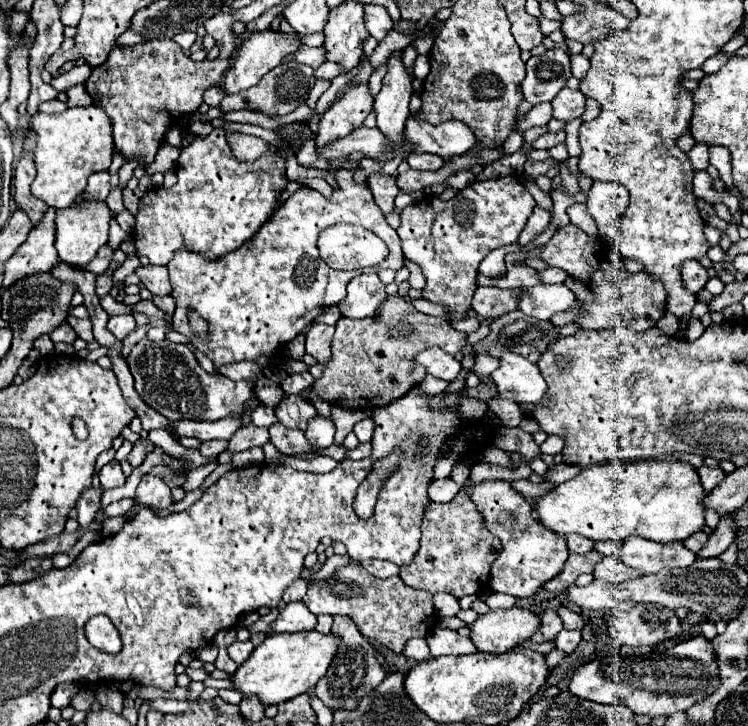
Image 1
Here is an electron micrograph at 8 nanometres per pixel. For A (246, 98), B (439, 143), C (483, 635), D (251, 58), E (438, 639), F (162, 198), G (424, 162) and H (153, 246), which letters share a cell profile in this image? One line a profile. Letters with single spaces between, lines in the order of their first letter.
A
B
C
D
E
F H
G

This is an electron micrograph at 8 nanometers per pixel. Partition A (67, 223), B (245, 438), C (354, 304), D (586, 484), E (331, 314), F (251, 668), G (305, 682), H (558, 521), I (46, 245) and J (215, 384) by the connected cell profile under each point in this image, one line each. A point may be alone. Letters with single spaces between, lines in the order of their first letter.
A
B
C
D H
E
F G
I
J

